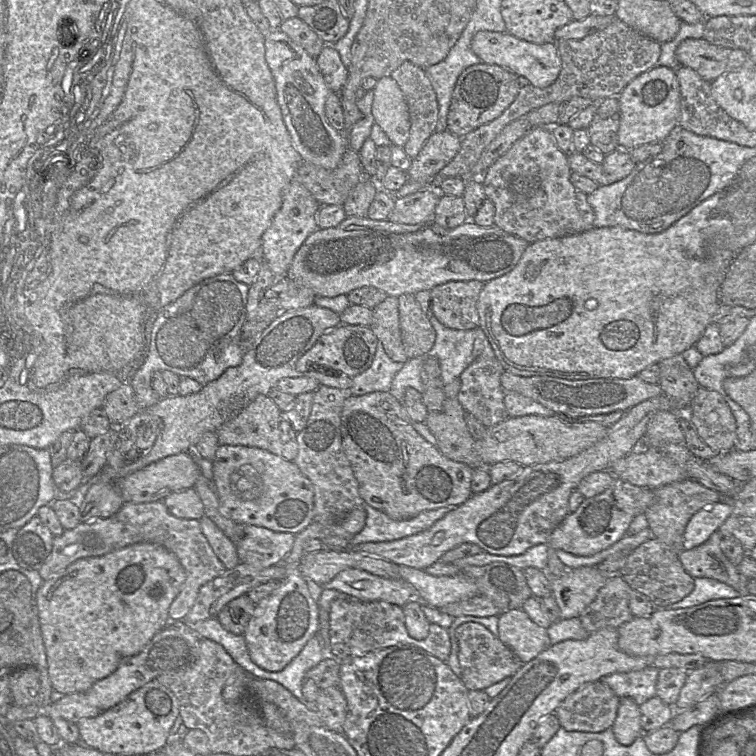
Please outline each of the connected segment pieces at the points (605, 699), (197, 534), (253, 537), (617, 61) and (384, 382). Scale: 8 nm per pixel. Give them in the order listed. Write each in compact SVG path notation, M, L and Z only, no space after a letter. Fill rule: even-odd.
M601 680L583 684L556 709L560 727L567 731L603 732L612 728L620 698Z
M156 501L141 504L124 503L121 509L115 515L109 518L94 519L91 522L85 523L80 522L75 528L71 530L65 530L60 536L54 537L52 551L38 572L41 578L46 581L54 574L64 570L70 564L79 559L100 557L112 551L119 550L137 543L157 544L166 548L175 554L185 570L185 581L179 594L172 601L169 607L170 621L182 621L193 606L199 589L204 584L216 578L218 575L222 574L224 570L226 570L223 563L212 550L206 537L203 535L199 520L177 518L168 512L163 501Z
M244 525L243 537L235 543L235 547L240 562L255 568L267 568L282 563L294 541L295 534L292 533Z
M615 18L614 21L612 21L612 23L605 29L583 39L558 40L555 41L555 43L561 58L561 71L556 81L546 88L538 88L530 83L522 86L519 89L515 100L499 117L462 137L459 152L436 176L436 183L439 183L445 178L468 176L474 165L480 159L483 151L510 122L515 121L527 115L532 110L538 109L546 104L565 103L574 97L588 98L594 103L598 103L609 97L618 97L621 91L633 79L656 66L661 54L660 43L635 31L617 18Z
M379 342L371 366L352 378L350 394L362 396L372 392L389 392L395 375L403 366L404 363L393 361Z

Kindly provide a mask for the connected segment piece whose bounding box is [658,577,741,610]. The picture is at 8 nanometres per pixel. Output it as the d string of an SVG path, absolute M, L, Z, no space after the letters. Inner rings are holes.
M706 577L694 578L694 588L692 592L682 600L659 607L658 609L671 610L688 608L707 602L709 600L721 598L735 598L741 594L733 587L718 580Z

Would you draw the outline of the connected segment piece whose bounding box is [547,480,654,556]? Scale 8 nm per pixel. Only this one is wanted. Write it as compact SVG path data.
M616 480L600 494L584 498L579 507L555 528L547 544L554 550L564 550L577 556L596 554L620 540L633 518L643 514L653 501L653 489Z

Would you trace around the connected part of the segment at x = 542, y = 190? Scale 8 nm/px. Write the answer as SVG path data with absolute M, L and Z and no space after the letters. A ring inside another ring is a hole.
M532 127L483 174L482 184L486 197L495 205L494 225L528 243L579 234L594 227L595 214L587 202L587 195L576 189L571 183L572 172L568 154L558 148L550 128Z

